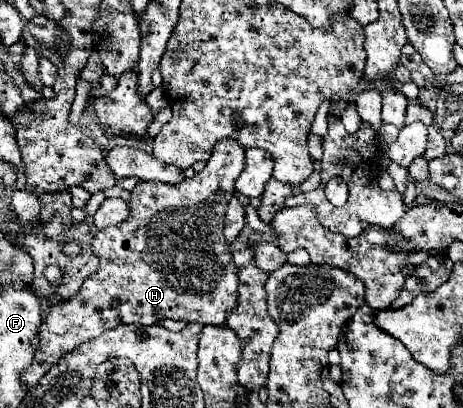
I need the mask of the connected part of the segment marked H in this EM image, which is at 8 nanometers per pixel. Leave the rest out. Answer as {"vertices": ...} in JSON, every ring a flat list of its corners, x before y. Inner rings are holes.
{"vertices":[[221,140,213,150,213,156,205,164,203,172,179,182,177,186,165,182,139,182,133,188,129,200,131,216,117,226,97,230,93,236,93,252,101,266,83,282,77,296,67,302,53,304,45,322,39,328,39,350,33,364,25,370,23,382,31,388,63,354,71,352,81,342,101,336,105,330,121,324,155,324,161,318,187,320,201,324,225,324,229,310,237,306,237,266,233,266,233,254,223,240,223,218,229,198,235,194,235,180,245,166,245,150,235,140]]}

